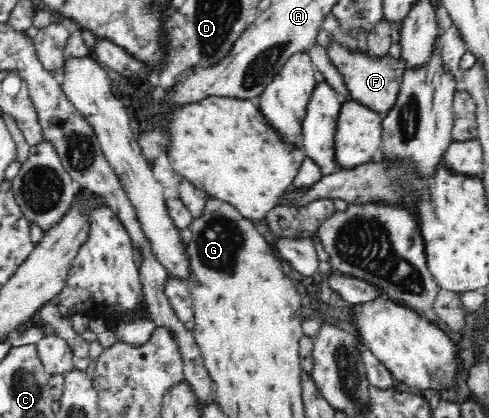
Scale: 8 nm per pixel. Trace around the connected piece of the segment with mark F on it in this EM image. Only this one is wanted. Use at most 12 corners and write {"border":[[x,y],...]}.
{"border":[[339,36],[326,54],[353,101],[385,112],[404,57],[372,55]]}

